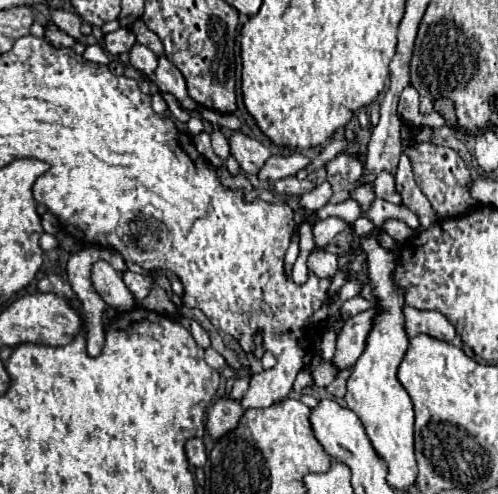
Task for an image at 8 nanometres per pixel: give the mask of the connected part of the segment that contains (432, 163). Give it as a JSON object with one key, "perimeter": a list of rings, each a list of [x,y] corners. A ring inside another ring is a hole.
{"perimeter":[[[404,144],[404,152],[408,154],[408,158],[412,162],[412,170],[414,170],[414,178],[418,182],[418,186],[430,200],[430,204],[440,220],[460,216],[466,212],[466,208],[472,208],[476,204],[476,200],[472,200],[468,194],[468,184],[472,182],[470,170],[464,166],[462,158],[454,150],[438,146],[438,144],[416,144],[412,148]]]}

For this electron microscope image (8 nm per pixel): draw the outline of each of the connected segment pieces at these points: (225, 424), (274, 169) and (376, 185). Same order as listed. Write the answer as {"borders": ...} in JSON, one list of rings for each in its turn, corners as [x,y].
{"borders":[[[[230,398],[218,400],[214,406],[208,408],[206,428],[208,428],[210,436],[214,440],[220,440],[228,432],[232,432],[238,426],[242,414],[244,414],[244,410],[238,400],[230,400]]],[[[292,152],[288,156],[272,156],[264,164],[258,178],[266,180],[266,182],[276,182],[276,180],[282,180],[282,178],[294,176],[298,170],[304,170],[308,164],[310,164],[310,158],[306,158],[300,152]]],[[[380,172],[376,180],[372,182],[372,190],[376,190],[376,196],[392,202],[392,204],[402,204],[402,196],[394,188],[394,176],[390,172]]]]}

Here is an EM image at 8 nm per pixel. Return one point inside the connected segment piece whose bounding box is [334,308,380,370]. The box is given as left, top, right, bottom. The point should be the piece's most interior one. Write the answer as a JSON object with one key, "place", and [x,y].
{"place":[351,342]}

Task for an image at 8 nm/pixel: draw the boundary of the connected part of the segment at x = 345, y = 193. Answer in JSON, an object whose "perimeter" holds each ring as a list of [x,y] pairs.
{"perimeter":[[[338,154],[332,160],[324,164],[326,168],[326,180],[332,186],[332,204],[344,202],[350,198],[352,190],[360,186],[360,180],[364,176],[364,164],[348,154]]]}

